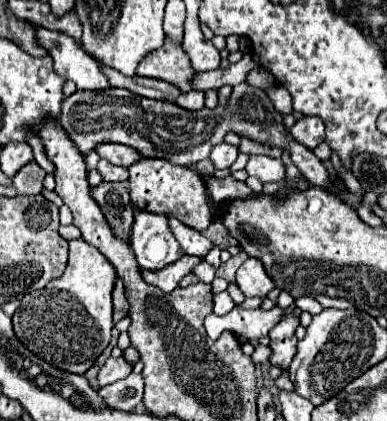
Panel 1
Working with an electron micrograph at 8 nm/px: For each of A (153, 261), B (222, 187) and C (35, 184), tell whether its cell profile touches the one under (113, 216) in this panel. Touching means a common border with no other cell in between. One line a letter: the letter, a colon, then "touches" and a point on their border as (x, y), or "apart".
A: touches (132, 225)
B: apart
C: apart

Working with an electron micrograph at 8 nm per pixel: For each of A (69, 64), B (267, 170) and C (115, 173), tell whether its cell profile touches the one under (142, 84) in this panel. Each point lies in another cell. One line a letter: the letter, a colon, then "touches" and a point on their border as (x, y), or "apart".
A: touches (103, 74)
B: apart
C: apart

